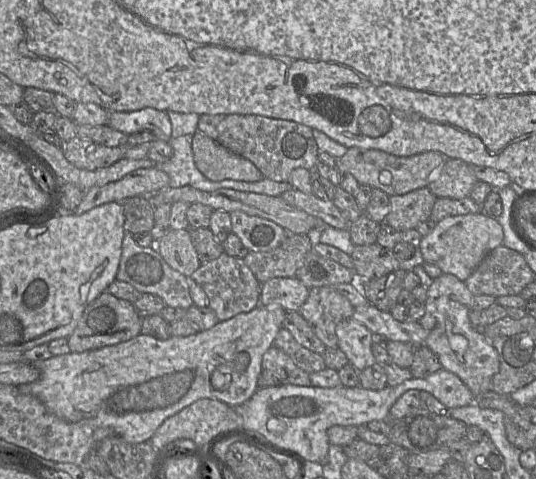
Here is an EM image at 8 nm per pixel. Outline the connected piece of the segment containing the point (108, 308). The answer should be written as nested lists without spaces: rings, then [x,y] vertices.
[[[104,291],[84,310],[73,333],[68,337],[71,352],[83,352],[128,341],[141,333],[141,316],[133,303]]]

